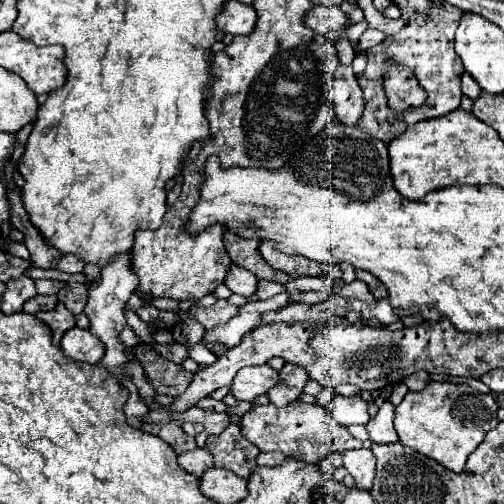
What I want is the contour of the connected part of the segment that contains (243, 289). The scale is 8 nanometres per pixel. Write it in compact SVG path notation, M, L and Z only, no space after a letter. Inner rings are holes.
M231 264L229 272L227 272L227 276L225 276L225 286L227 286L233 294L241 294L241 296L249 298L249 296L253 296L255 290L257 290L257 278L255 278L249 270L245 270L245 268L237 266L237 264Z

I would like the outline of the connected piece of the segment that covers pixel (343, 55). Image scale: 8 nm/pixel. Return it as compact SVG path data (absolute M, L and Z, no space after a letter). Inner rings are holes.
M343 37L342 39L340 38L336 42L335 46L340 63L344 65L350 65L353 62L356 54L351 46L351 41L349 40L349 37Z

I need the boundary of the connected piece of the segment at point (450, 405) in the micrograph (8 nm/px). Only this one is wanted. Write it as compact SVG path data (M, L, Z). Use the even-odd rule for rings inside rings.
M429 382L423 390L407 392L403 402L395 406L395 432L399 434L399 442L417 450L419 454L437 460L445 468L453 472L463 472L467 456L483 442L485 434L499 424L497 418L497 402L491 394L481 394L479 390L471 388L469 384L455 384L455 382Z

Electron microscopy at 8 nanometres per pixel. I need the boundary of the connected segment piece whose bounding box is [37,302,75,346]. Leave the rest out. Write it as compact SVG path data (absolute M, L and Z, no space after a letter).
M59 302L53 310L49 310L49 312L39 312L37 318L39 318L41 322L45 322L45 324L51 328L53 344L55 344L55 346L59 346L63 334L75 326L73 314L71 314L61 302Z

